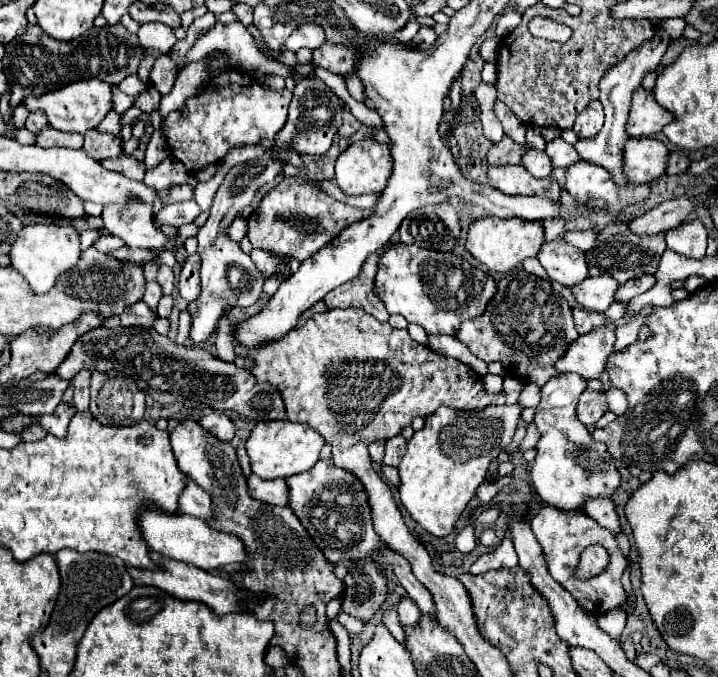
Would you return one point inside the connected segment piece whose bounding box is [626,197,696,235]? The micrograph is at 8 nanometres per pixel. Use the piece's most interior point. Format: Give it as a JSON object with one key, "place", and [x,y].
{"place":[667,215]}

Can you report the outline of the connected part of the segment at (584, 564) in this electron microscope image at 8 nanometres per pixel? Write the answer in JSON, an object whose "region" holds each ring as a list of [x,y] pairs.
{"region":[[[592,545],[582,553],[582,561],[578,565],[580,577],[592,577],[594,573],[600,573],[608,565],[608,553],[600,545]]]}

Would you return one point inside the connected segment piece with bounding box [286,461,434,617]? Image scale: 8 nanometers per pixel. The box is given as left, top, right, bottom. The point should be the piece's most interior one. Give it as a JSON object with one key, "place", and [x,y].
{"place":[330,503]}

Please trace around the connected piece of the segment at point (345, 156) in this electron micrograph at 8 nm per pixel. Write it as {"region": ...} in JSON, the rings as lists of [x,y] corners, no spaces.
{"region":[[[372,139],[352,143],[344,153],[340,153],[336,161],[336,183],[346,195],[362,195],[362,193],[380,193],[388,181],[388,173],[392,169],[392,157],[388,157],[388,145]]]}

